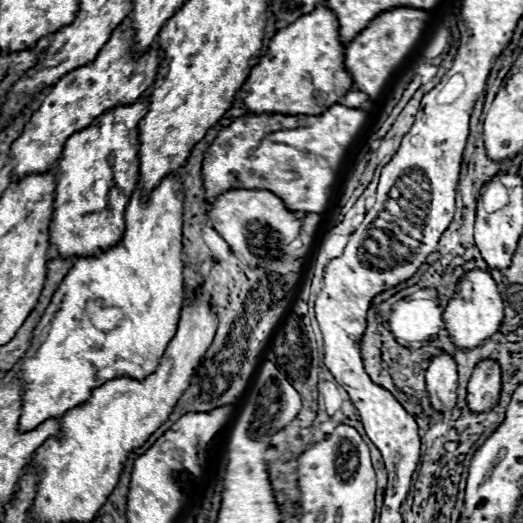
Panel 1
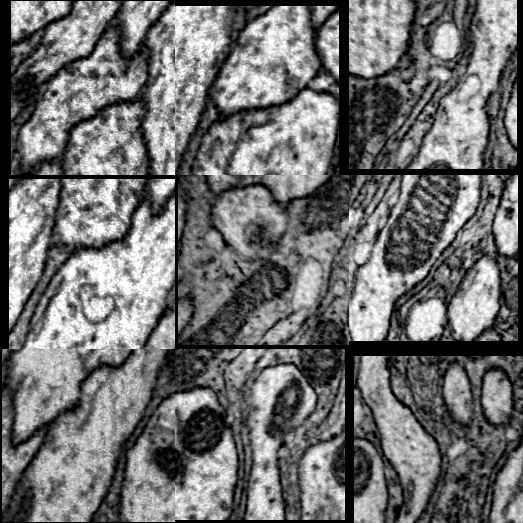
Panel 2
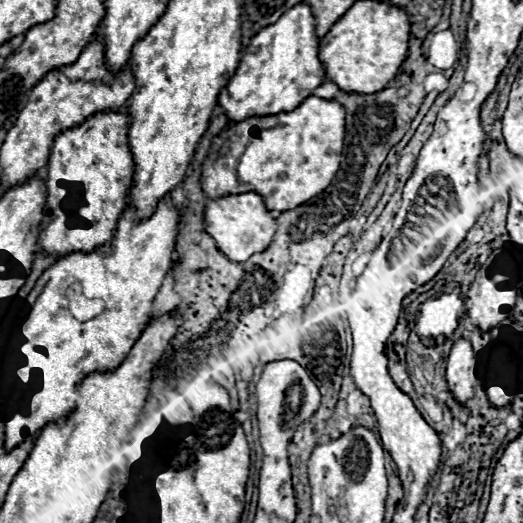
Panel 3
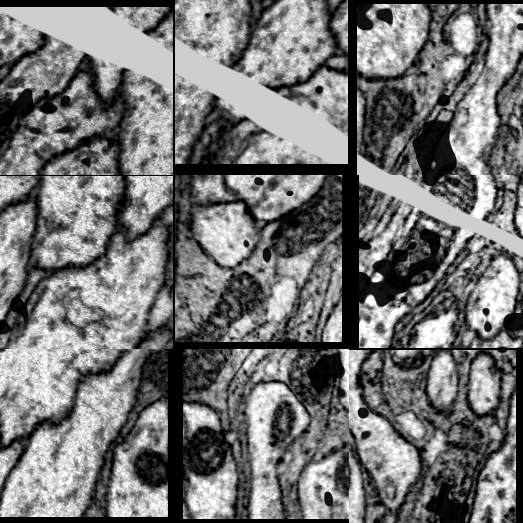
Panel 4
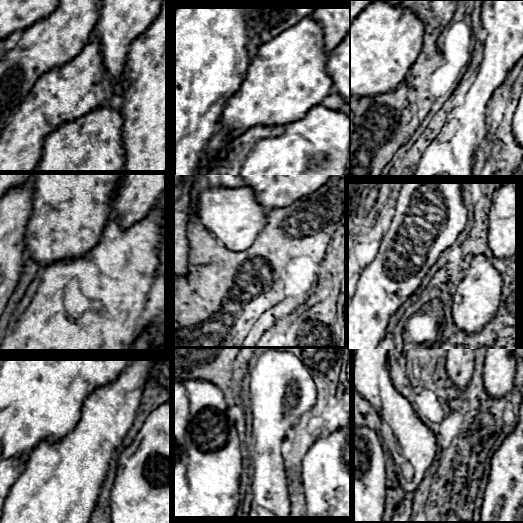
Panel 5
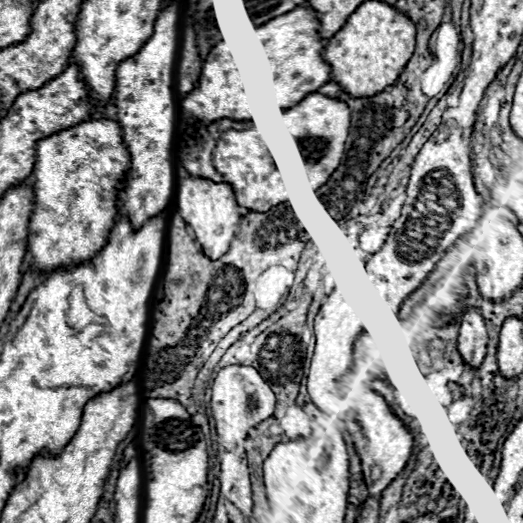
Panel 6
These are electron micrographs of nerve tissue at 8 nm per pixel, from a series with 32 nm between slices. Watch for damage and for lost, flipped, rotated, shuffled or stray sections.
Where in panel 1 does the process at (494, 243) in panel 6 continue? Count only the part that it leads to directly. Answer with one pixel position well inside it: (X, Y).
(474, 317)

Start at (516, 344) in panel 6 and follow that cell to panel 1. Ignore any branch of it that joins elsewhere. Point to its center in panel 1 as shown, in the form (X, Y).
(485, 384)

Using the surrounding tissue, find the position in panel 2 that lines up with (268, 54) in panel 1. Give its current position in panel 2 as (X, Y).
(239, 45)

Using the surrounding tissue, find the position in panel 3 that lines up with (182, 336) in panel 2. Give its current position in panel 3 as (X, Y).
(178, 342)

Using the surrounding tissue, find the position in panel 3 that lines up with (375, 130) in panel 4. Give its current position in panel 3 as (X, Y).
(355, 142)

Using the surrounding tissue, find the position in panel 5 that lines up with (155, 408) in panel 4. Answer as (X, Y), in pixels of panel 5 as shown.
(164, 411)

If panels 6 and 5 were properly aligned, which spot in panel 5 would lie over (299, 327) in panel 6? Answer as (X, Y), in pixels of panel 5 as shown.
(331, 316)

